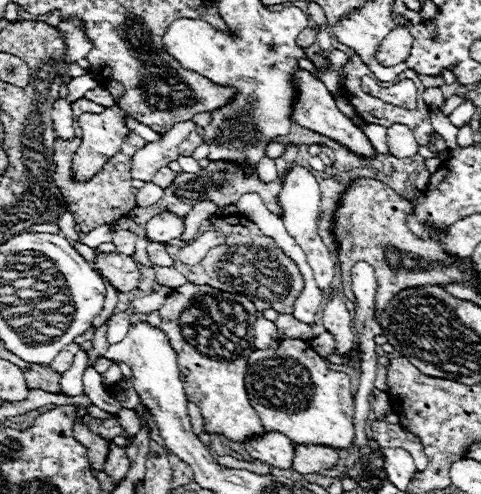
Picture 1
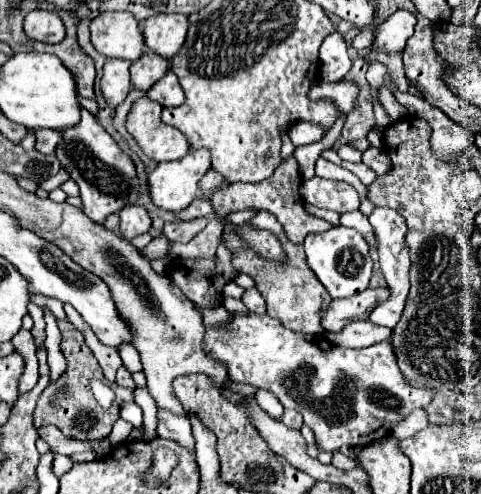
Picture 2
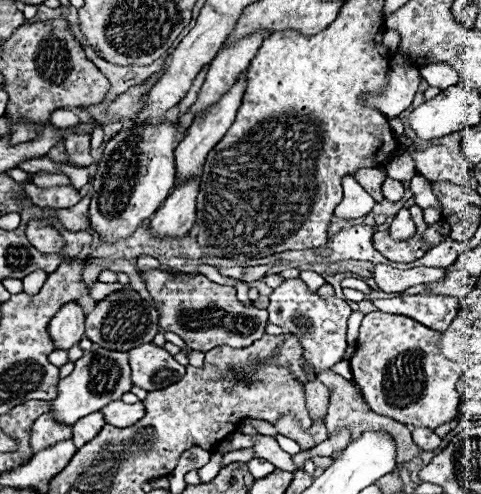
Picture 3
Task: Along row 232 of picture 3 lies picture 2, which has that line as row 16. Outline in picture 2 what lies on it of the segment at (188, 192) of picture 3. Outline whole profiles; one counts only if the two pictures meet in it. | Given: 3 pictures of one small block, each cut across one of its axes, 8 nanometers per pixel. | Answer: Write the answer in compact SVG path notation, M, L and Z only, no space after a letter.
M156 14L140 24L144 44L150 52L170 60L184 44L188 18L182 14Z

